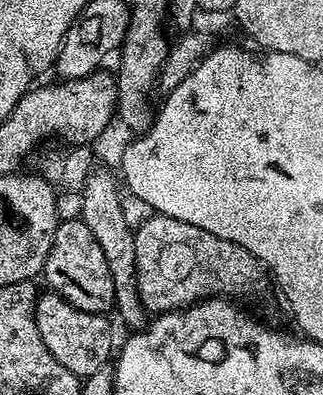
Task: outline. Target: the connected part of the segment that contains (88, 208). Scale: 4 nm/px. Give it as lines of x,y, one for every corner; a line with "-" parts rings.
99,164
93,167
87,175
86,185
80,191
81,216
80,220
87,226
91,235
95,235
95,243
103,247
103,256
107,259
107,267
111,270
113,280
113,303
116,312
121,312
121,317
129,327
141,327
146,324
147,310
141,301
141,292
137,286
137,264
135,263
135,230
129,226
123,215
123,193
119,188
119,177
107,166

